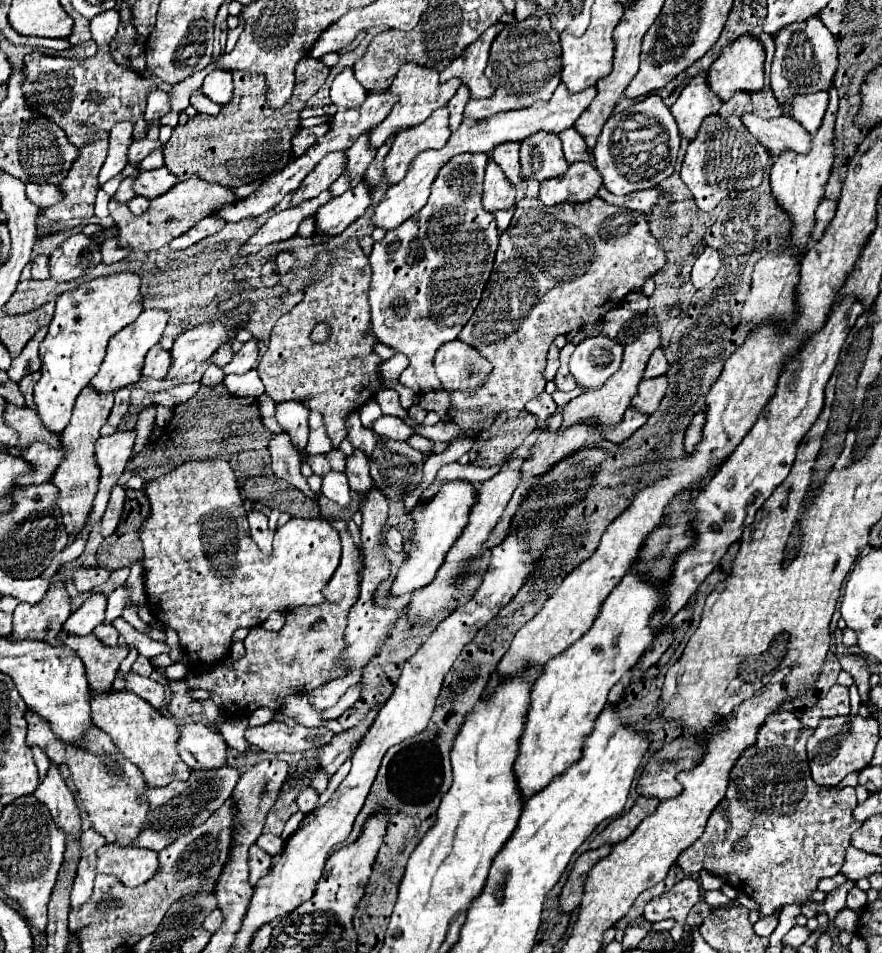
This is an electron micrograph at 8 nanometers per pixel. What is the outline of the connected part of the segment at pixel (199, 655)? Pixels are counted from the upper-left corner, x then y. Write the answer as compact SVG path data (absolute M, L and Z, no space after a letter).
M222 459L188 461L176 471L146 485L152 511L140 529L144 545L144 579L148 607L162 627L178 631L180 645L192 661L192 669L202 671L218 665L230 651L232 633L238 627L256 627L272 611L290 611L302 605L320 605L322 587L340 563L340 535L326 519L290 519L275 534L274 553L264 555L250 537L246 509L238 493L236 477Z

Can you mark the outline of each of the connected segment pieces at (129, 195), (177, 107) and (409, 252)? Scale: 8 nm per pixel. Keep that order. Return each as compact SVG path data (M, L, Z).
M134 173L134 175L130 175L130 177L126 177L122 183L120 183L120 187L118 187L118 193L114 195L118 201L122 201L122 203L128 203L130 199L134 199L136 197L136 191L134 191L134 179L138 177L138 173Z
M208 65L204 71L196 73L194 77L188 77L186 81L182 83L176 83L172 93L170 93L170 105L172 105L172 111L184 111L188 105L190 105L190 95L202 85L202 79L212 71L216 69L216 65Z
M462 153L462 155L456 155L452 157L438 173L438 177L434 179L432 183L432 193L428 197L428 203L416 213L412 215L408 221L404 221L398 229L392 229L386 233L386 237L374 245L372 249L372 255L370 255L370 265L372 265L372 289L370 289L370 305L372 305L372 327L374 327L374 333L378 337L380 343L392 347L394 351L398 353L404 353L408 359L410 359L410 367L406 367L400 375L400 383L410 387L416 395L426 395L428 391L432 389L440 389L440 381L434 373L434 365L432 365L432 359L434 359L434 353L438 351L440 345L452 341L458 337L460 329L468 323L468 319L472 317L474 309L478 307L480 303L480 297L482 297L482 291L488 283L488 277L492 273L492 263L494 263L494 257L496 257L496 249L498 249L498 229L496 229L496 221L494 221L494 215L492 213L486 213L484 207L482 207L482 181L484 181L484 169L486 169L486 163L490 159L490 153Z

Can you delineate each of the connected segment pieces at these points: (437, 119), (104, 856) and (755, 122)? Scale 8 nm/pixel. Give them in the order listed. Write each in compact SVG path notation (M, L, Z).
M436 109L430 119L426 119L422 125L416 125L412 129L406 129L398 133L398 137L392 143L390 153L384 159L384 181L388 185L396 185L404 179L408 165L412 159L426 151L426 149L442 149L450 137L448 129L448 109Z
M104 845L96 851L96 871L118 877L128 887L146 883L158 871L158 857L150 849Z
M754 113L742 115L742 123L746 129L766 145L776 157L782 151L796 151L796 153L810 153L810 133L788 115L780 115L776 119L762 119Z

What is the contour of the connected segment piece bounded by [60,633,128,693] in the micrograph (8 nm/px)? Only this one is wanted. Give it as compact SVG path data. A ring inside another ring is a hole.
M60 633L60 643L74 649L74 653L78 653L78 657L84 661L92 693L112 691L114 675L118 673L120 663L128 655L128 647L108 647L100 643L94 635L76 637L68 633Z

